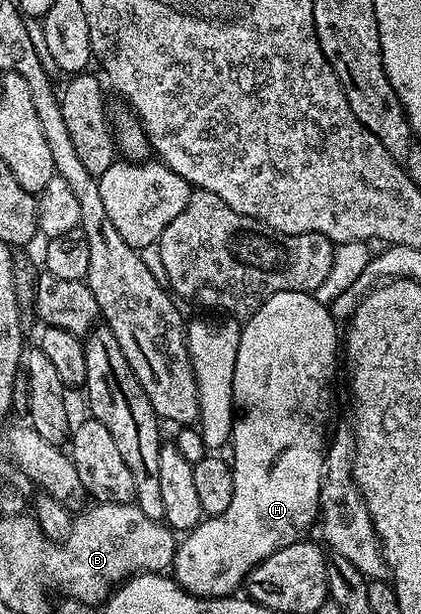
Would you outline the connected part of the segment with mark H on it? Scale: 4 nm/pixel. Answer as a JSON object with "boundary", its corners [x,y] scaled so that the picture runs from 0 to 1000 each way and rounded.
{"boundary":[[[660,476],[641,482],[615,498],[599,516],[577,526],[570,541],[570,559],[565,560],[565,586],[556,593],[556,638],[551,650],[561,653],[561,689],[551,699],[551,723],[558,735],[558,754],[551,757],[556,775],[556,808],[527,834],[506,844],[487,842],[461,862],[444,865],[425,878],[418,891],[418,904],[404,923],[406,940],[442,964],[451,964],[473,974],[539,974],[558,969],[561,961],[582,953],[594,930],[632,906],[651,906],[670,893],[715,881],[732,862],[753,855],[760,840],[760,796],[770,780],[770,741],[774,738],[774,712],[770,713],[770,692],[789,674],[789,614],[798,609],[798,534],[803,524],[789,518],[777,497],[770,497],[746,485],[739,477],[717,476]]]}

